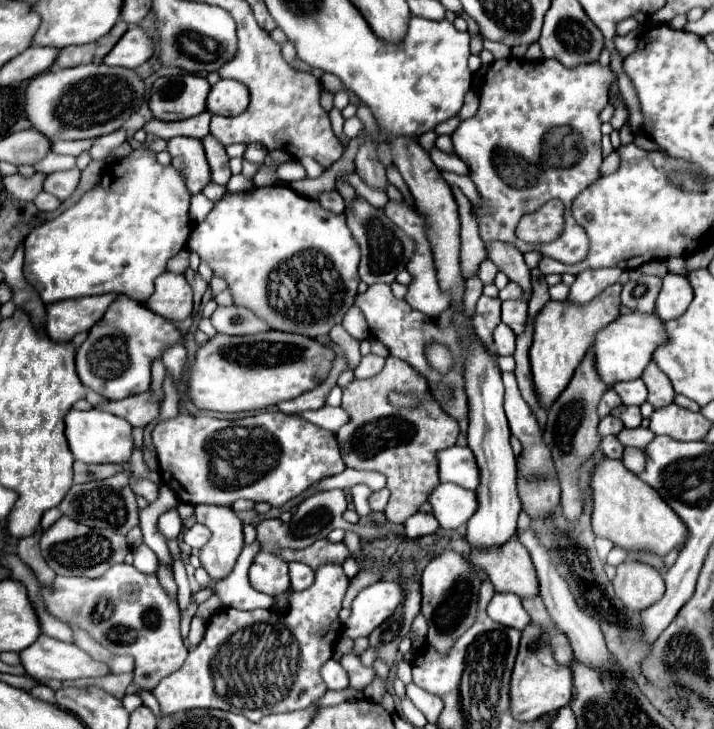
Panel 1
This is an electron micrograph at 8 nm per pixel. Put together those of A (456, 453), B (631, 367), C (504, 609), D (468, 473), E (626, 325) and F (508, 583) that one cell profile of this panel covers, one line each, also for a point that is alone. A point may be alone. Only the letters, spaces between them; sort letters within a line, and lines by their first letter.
A D
B E
C
F

